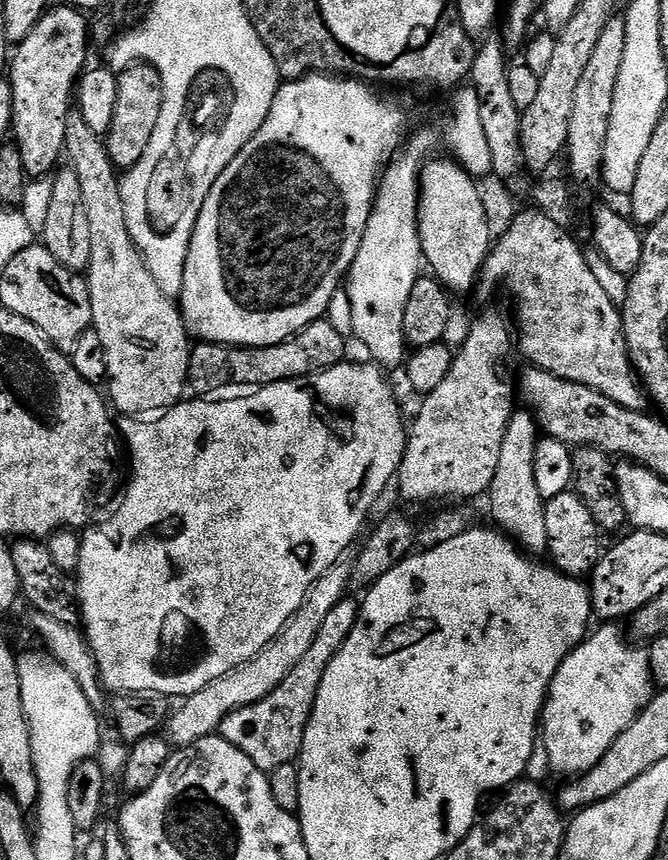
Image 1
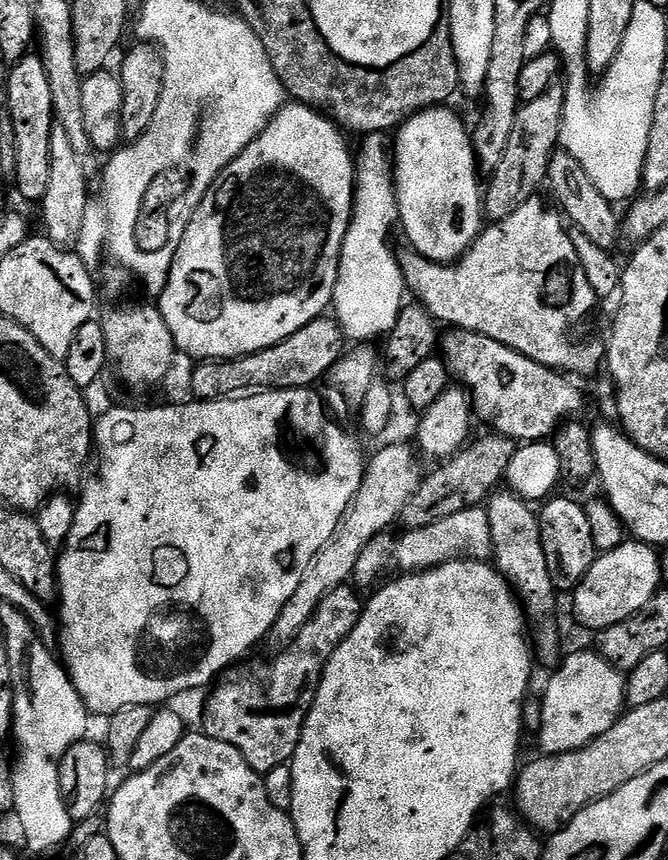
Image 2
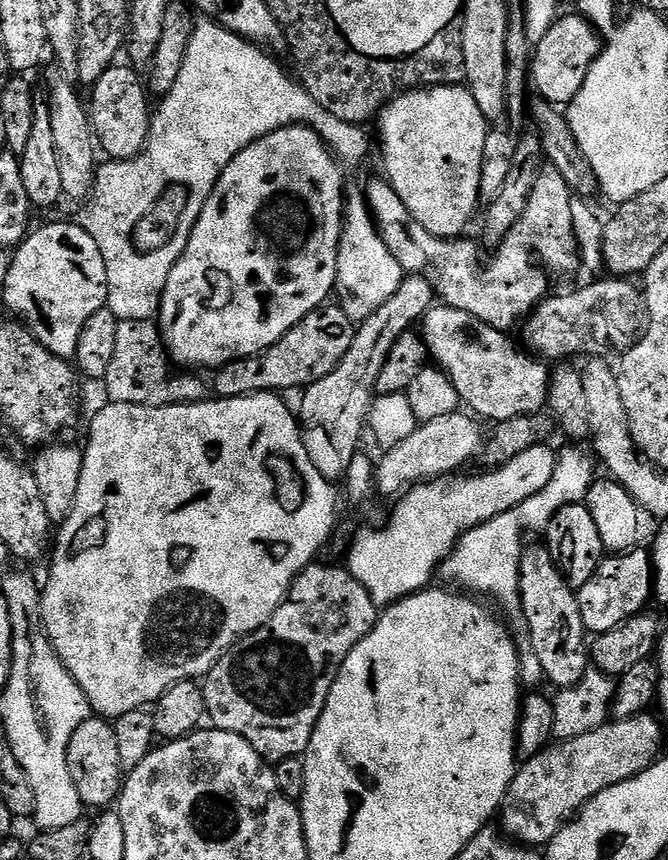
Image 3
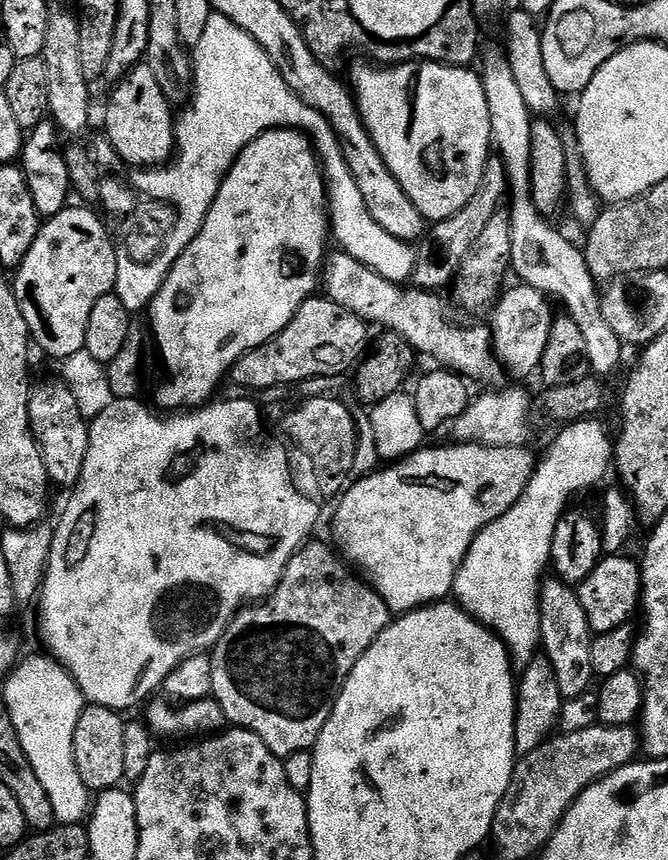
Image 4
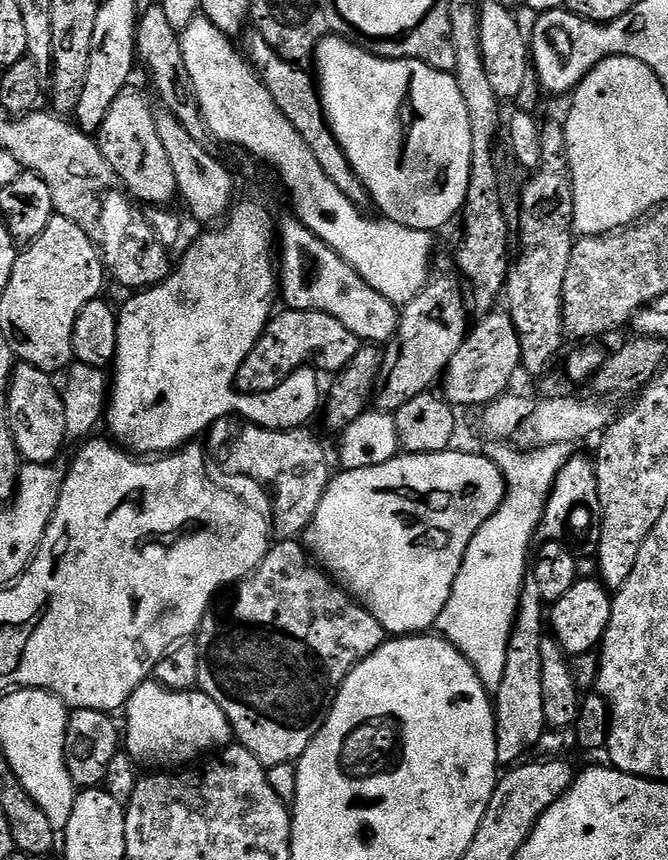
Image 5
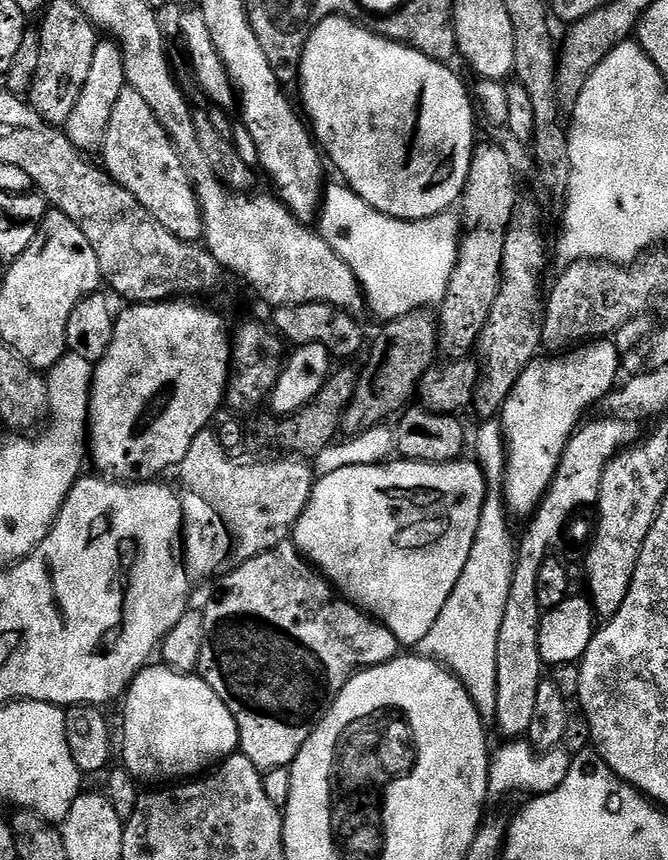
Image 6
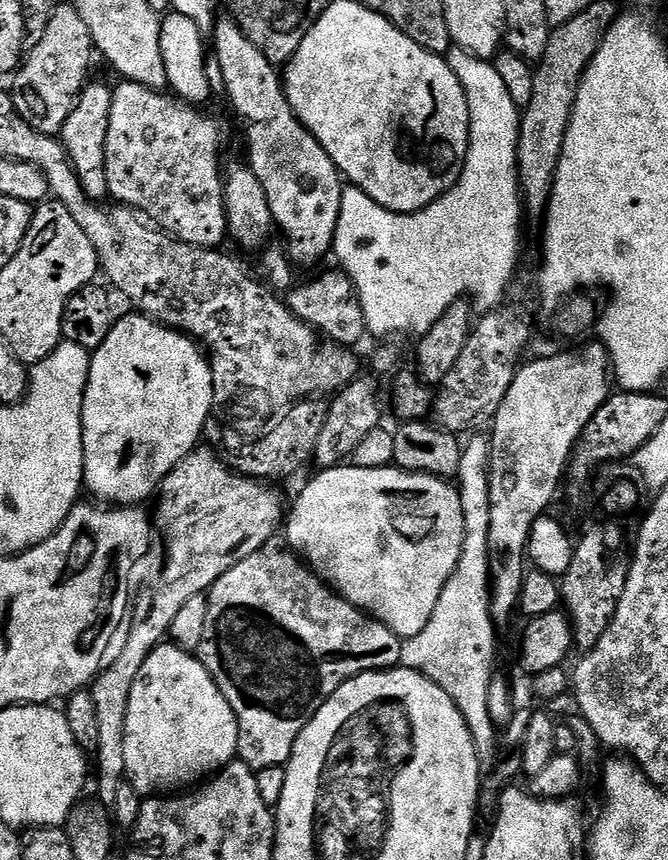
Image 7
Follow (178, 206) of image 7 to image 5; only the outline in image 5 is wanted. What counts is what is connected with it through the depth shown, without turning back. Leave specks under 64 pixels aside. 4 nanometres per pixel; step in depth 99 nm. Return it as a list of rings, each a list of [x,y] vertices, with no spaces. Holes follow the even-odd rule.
[[[135,86],[124,88],[122,94],[114,98],[114,106],[110,106],[106,122],[102,122],[98,143],[102,158],[106,158],[133,201],[144,206],[168,206],[178,196],[176,179],[170,166],[170,158],[166,158],[162,142],[158,142],[158,126],[153,124],[152,117],[153,113],[148,112],[143,94]]]

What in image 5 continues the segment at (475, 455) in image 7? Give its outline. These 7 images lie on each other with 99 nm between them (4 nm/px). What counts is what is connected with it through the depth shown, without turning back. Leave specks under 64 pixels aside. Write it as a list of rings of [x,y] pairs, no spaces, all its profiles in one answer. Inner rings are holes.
[[[492,442],[486,449],[488,459],[496,463],[503,475],[506,491],[496,507],[496,513],[481,526],[478,534],[474,534],[438,621],[439,635],[449,640],[472,663],[481,678],[499,678],[504,670],[520,590],[530,572],[530,549],[534,544],[536,528],[543,518],[552,483],[574,455],[573,445],[570,444],[524,450],[528,452],[515,452],[508,447],[512,446]]]

